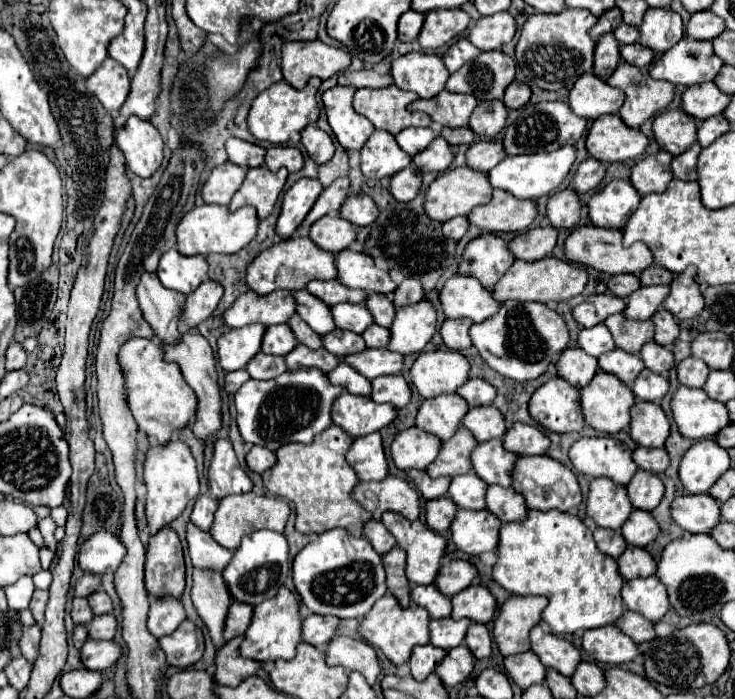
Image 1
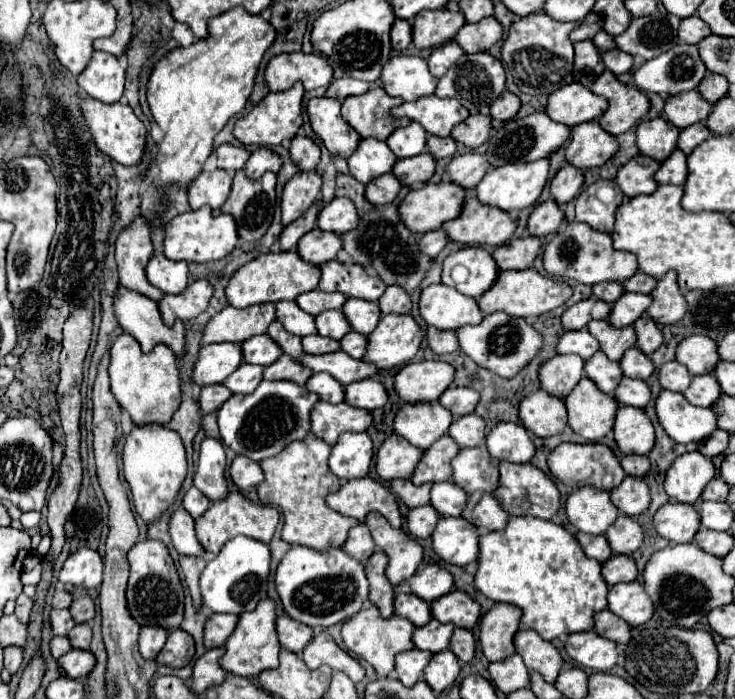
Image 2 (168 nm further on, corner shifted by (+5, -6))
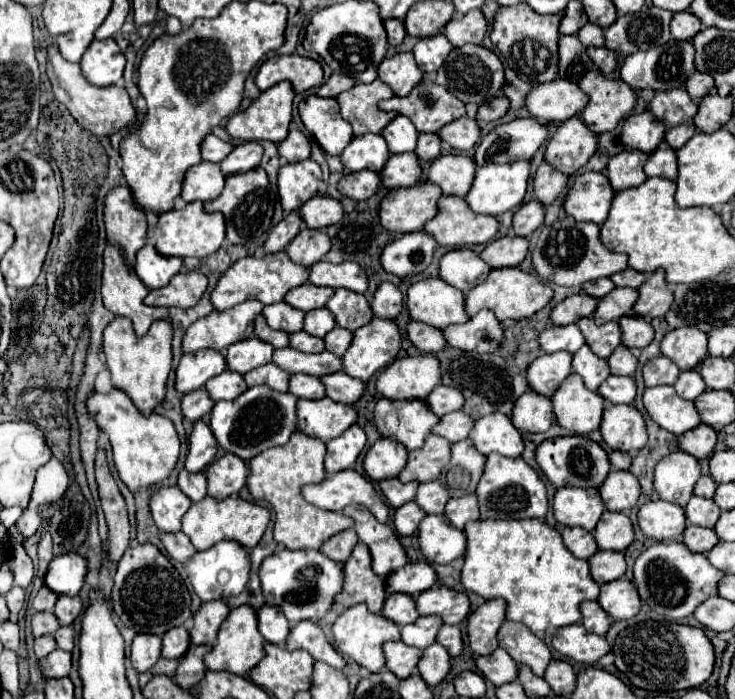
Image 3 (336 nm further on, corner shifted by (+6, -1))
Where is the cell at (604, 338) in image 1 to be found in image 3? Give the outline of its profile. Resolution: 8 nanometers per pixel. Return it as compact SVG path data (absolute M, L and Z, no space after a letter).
M568 324L562 328L552 326L538 336L538 342L542 346L542 352L546 352L546 354L558 352L558 350L566 350L566 352L574 354L574 352L578 352L580 346L584 346L582 332L578 330L576 324Z

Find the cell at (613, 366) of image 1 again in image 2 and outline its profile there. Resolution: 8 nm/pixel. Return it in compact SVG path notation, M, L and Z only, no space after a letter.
M597 351L591 359L585 361L585 375L593 379L595 385L609 395L613 395L615 387L623 379L621 365L617 361L611 361L603 351Z

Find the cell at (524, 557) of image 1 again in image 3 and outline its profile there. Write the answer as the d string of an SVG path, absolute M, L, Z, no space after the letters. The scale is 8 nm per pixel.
M536 518L506 520L506 522L486 522L476 520L464 526L466 552L464 566L460 572L460 582L468 592L482 596L484 600L502 598L506 602L506 620L522 622L530 632L546 632L548 628L562 628L580 622L578 606L582 600L596 600L600 586L590 578L590 568L586 560L578 560L564 548L562 536L548 524Z

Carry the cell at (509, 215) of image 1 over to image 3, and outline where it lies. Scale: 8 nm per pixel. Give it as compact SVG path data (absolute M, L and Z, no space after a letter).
M442 196L436 206L438 212L426 222L424 232L432 234L440 246L464 248L472 244L488 244L498 232L498 220L474 214L464 198Z

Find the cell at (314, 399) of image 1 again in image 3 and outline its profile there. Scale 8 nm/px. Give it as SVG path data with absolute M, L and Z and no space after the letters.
M254 386L240 394L236 400L220 400L210 412L210 430L216 442L242 460L250 460L256 454L272 446L282 446L296 432L296 400L294 394L278 394L268 386Z

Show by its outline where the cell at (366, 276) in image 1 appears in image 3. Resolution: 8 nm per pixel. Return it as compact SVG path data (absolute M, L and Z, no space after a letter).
M318 262L310 266L308 282L314 286L330 286L330 288L346 288L354 292L366 292L368 278L362 274L362 268L356 262L342 262L342 264L330 264L330 262Z

